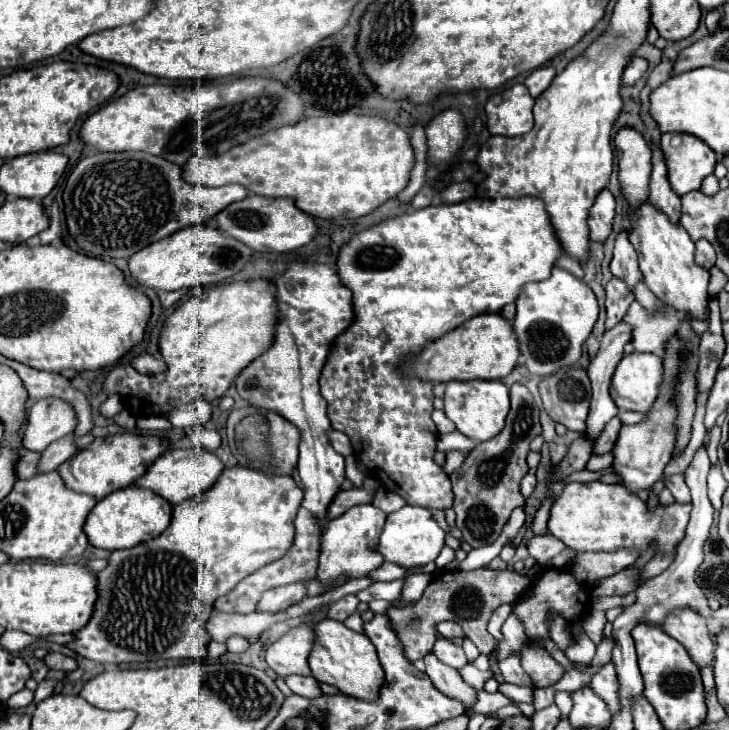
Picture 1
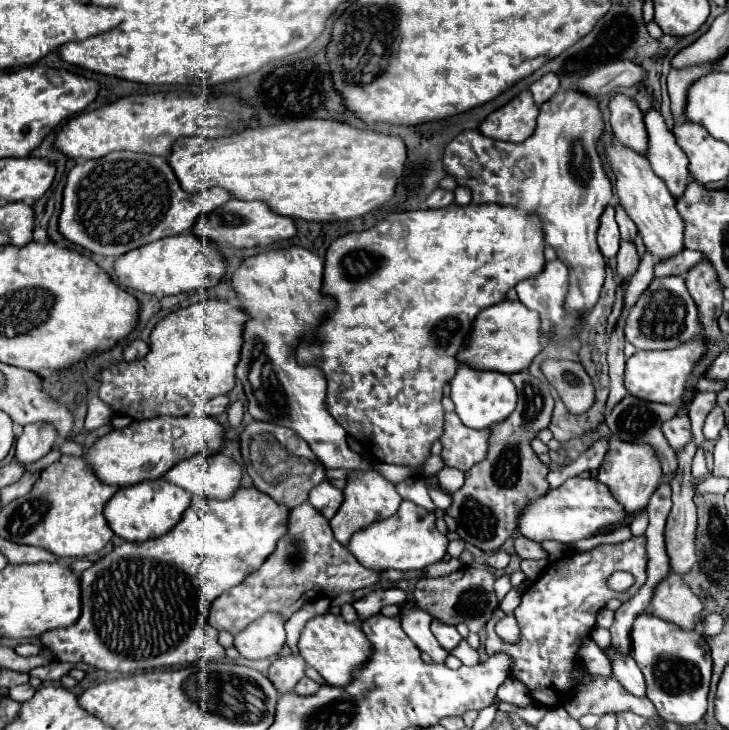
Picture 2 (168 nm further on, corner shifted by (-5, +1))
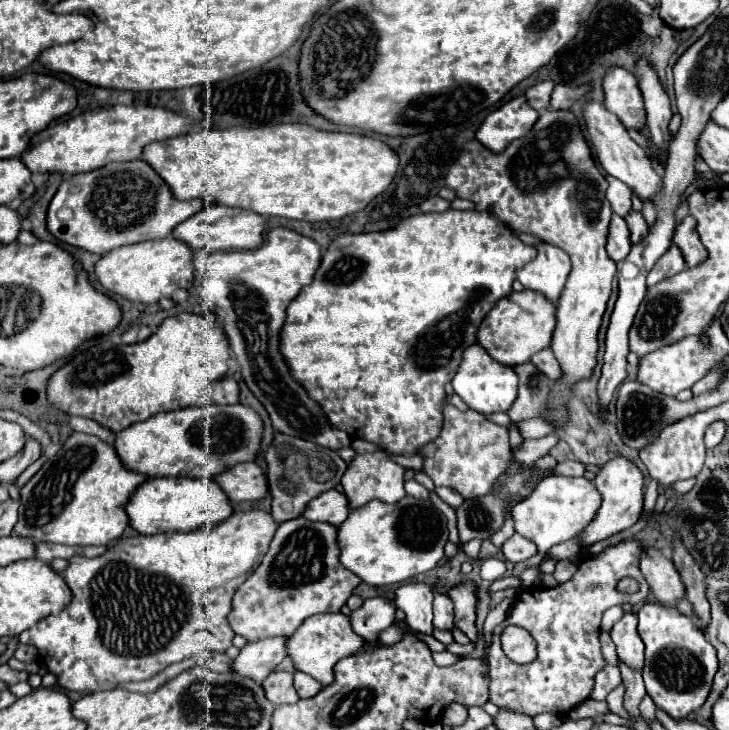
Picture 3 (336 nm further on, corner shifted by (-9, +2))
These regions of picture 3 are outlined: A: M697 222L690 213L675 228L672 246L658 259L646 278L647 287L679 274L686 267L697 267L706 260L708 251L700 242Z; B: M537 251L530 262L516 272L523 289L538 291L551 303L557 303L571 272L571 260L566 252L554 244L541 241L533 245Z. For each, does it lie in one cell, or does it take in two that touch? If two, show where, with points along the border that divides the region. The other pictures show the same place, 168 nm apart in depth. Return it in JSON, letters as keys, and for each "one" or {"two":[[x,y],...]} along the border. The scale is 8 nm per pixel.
{"A":{"two":[[673,242],[681,252],[686,266]]},"B":"one"}

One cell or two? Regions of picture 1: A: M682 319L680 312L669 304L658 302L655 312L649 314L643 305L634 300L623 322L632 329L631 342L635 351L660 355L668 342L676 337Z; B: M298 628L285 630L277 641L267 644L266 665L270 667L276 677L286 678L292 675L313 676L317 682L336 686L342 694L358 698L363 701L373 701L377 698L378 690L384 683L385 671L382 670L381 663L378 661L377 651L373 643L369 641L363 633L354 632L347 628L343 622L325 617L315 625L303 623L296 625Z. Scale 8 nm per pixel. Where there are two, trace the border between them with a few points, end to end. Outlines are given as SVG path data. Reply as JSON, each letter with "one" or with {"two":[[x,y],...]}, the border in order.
{"A":"one","B":{"two":[[313,625],[312,644],[307,656],[307,665],[312,675]]}}

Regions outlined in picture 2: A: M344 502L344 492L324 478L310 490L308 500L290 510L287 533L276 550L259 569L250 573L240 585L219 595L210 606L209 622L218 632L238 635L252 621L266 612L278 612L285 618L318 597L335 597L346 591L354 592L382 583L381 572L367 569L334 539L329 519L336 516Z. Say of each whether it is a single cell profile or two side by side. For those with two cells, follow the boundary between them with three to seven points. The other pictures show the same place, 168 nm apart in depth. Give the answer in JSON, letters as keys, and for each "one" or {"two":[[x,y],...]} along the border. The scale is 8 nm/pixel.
{"A":{"two":[[306,500],[317,509],[328,519]]}}

